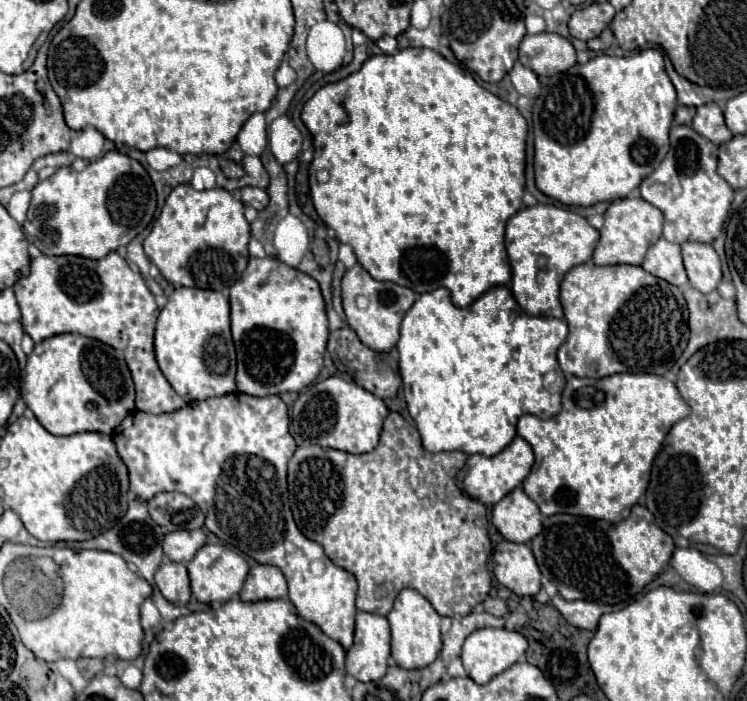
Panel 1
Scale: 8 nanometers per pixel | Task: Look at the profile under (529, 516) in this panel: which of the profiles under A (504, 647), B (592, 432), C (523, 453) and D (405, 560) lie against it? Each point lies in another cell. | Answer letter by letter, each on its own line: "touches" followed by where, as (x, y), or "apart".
A: apart
B: touches (532, 500)
C: touches (504, 495)
D: touches (489, 518)

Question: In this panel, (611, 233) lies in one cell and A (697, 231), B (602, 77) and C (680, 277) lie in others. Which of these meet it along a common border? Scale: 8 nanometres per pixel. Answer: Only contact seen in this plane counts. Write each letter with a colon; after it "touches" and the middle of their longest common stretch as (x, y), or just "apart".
A: touches (656, 208)
B: touches (620, 198)
C: touches (648, 249)

